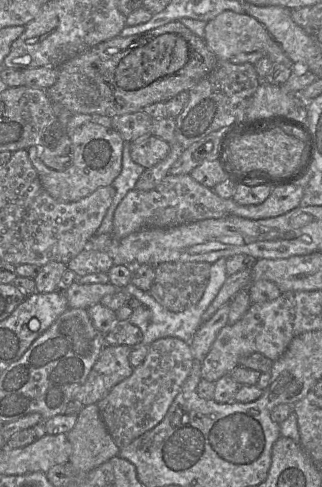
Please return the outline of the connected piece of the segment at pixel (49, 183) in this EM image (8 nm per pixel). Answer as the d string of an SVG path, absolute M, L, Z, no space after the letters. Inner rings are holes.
M91 121L67 133L71 144L71 162L65 170L50 169L42 162L42 146L34 145L27 149L29 160L38 174L42 187L53 199L63 203L79 201L100 187L112 185L121 172L124 144L120 134L113 128Z

